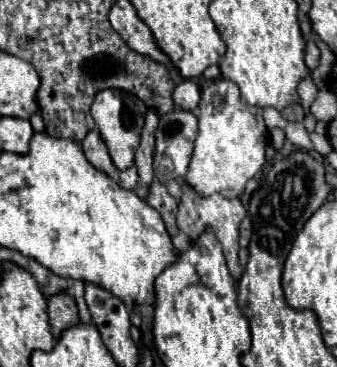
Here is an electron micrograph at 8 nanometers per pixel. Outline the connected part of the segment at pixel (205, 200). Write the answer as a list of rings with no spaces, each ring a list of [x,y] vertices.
[[[188,183],[182,185],[182,197],[180,197],[180,205],[178,205],[180,231],[184,231],[190,239],[196,239],[196,235],[200,235],[200,231],[204,231],[204,227],[212,227],[216,231],[218,241],[222,243],[226,265],[234,279],[240,279],[240,275],[242,275],[242,265],[238,261],[238,225],[244,217],[246,217],[246,209],[240,203],[240,199],[226,199],[220,193],[214,193],[210,197],[200,197]]]

